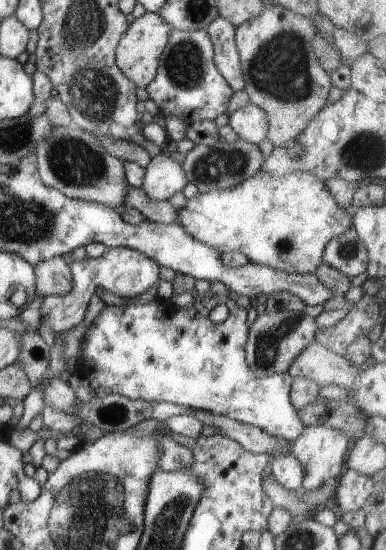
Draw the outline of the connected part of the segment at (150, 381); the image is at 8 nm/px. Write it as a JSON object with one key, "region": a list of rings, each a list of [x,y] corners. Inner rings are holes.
{"region":[[[203,293],[196,295],[195,302],[188,308],[161,299],[147,304],[106,306],[84,334],[85,344],[76,373],[89,381],[97,398],[117,393],[133,400],[183,405],[256,426],[271,436],[292,442],[305,430],[305,424],[291,404],[290,388],[294,378],[288,372],[259,378],[249,368],[245,358],[250,328],[245,323],[247,314],[249,310],[239,307],[227,295],[214,294],[207,298]],[[219,304],[227,306],[229,316],[224,322],[215,324],[209,319],[209,312]]]}

